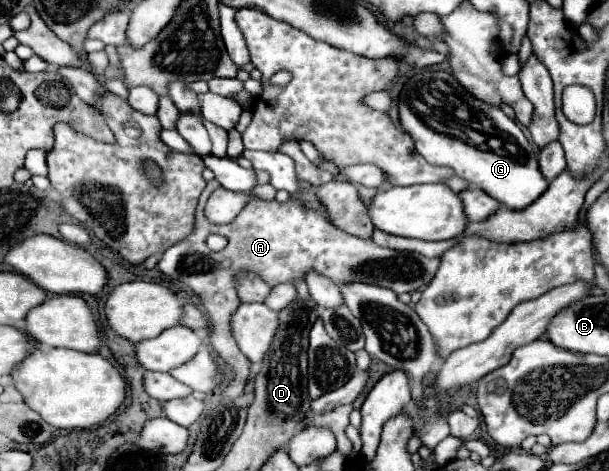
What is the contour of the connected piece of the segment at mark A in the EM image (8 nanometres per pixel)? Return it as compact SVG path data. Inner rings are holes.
M216 179L207 182L205 191L201 193L198 201L193 233L187 235L187 239L181 239L177 245L171 245L163 253L157 267L163 275L185 283L187 287L193 289L193 293L201 297L213 325L211 347L221 357L223 369L229 377L227 387L223 391L225 401L239 397L249 379L249 361L239 351L229 327L231 311L239 307L239 297L235 289L237 273L253 271L273 287L281 281L291 283L293 279L303 279L307 271L315 269L317 273L333 279L335 283L363 281L363 283L373 283L373 285L393 289L395 293L405 293L405 291L411 293L421 289L423 285L427 287L427 283L433 279L439 267L439 259L427 259L411 251L377 247L373 239L359 239L355 235L347 235L345 231L331 227L331 223L325 217L313 211L305 211L301 203L297 203L297 199L293 197L287 203L255 199L239 213L239 219L235 219L235 223L229 225L207 223L203 215L203 205L217 187L221 186ZM211 233L225 235L229 239L229 245L219 253L209 251L205 239Z

